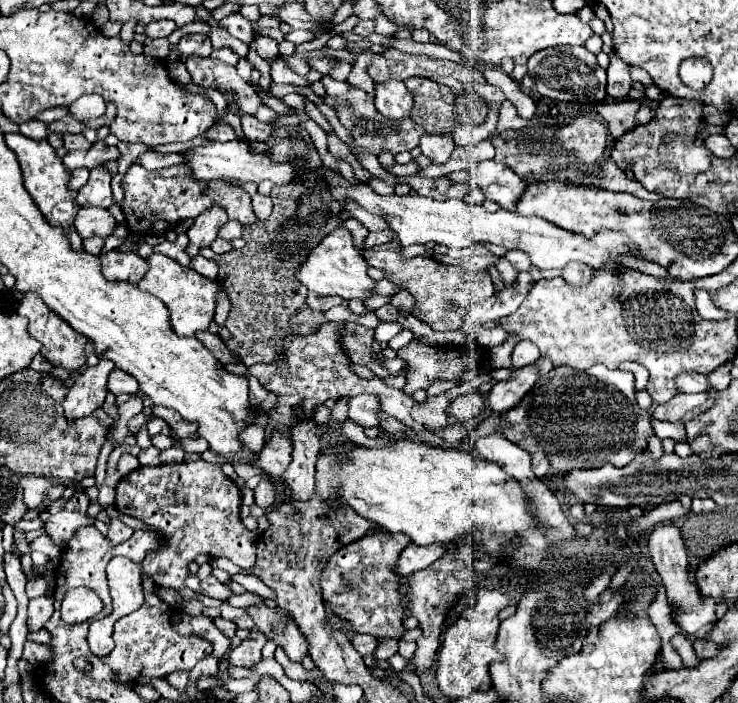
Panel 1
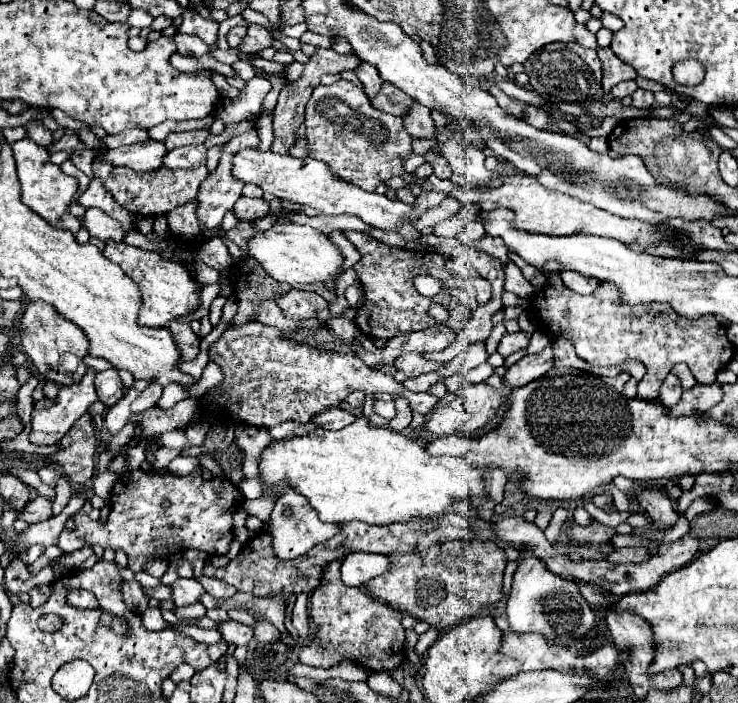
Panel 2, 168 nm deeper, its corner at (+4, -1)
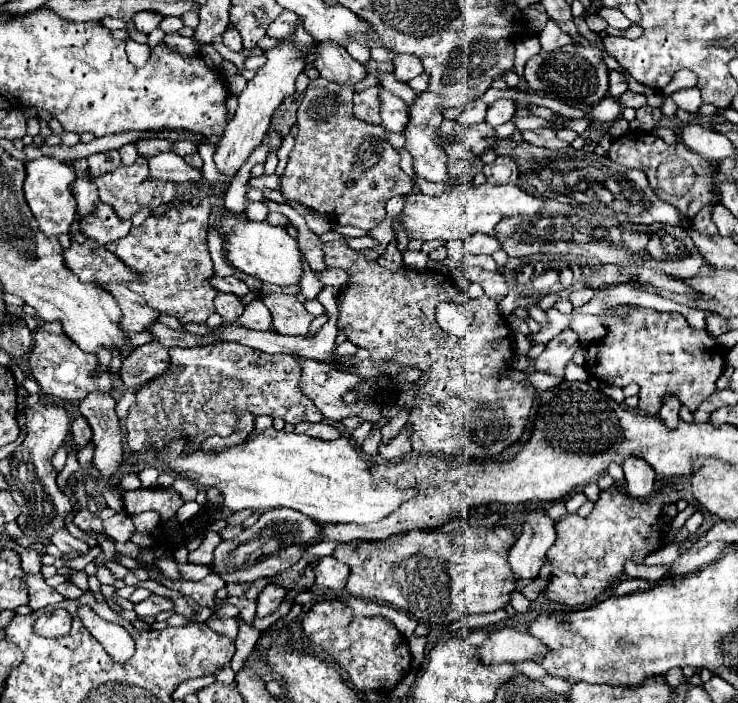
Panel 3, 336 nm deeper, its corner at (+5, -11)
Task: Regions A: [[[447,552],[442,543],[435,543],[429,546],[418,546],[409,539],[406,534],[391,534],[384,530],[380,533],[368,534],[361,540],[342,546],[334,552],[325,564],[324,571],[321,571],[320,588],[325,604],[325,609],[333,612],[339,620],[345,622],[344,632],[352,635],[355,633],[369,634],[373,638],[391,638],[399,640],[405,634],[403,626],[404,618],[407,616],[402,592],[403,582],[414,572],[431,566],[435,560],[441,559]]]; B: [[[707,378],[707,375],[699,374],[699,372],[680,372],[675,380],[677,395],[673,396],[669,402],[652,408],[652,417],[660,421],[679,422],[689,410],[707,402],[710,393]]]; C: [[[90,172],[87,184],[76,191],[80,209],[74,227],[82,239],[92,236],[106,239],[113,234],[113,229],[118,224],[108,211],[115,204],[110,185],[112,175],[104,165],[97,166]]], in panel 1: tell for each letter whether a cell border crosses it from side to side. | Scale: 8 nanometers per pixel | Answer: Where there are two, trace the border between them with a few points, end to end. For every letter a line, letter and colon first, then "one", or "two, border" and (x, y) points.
A: two, border (411, 542), (398, 554), (393, 566), (393, 570), (403, 581)
B: two, border (709, 391), (693, 392), (678, 393)
C: two, border (80, 207), (100, 206), (107, 209)

